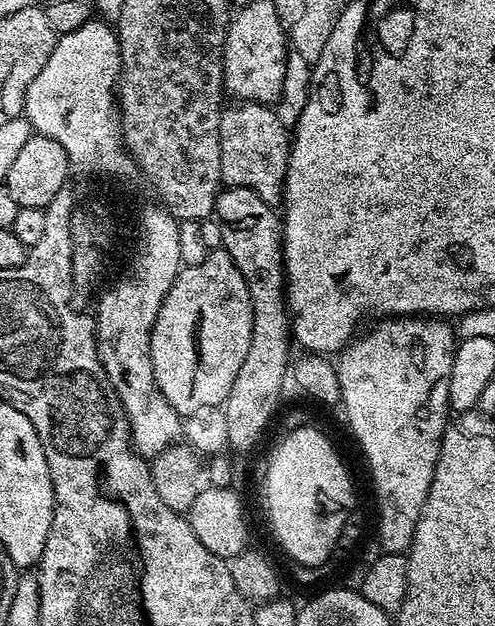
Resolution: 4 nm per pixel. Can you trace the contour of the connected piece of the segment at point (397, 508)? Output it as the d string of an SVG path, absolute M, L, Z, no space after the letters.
M416 314L413 316L392 316L378 321L363 337L352 339L351 343L338 353L337 371L339 374L339 385L341 386L341 408L347 411L347 420L351 423L351 432L355 435L357 443L363 447L363 456L371 467L371 480L375 483L375 500L379 503L379 544L383 552L406 553L411 547L411 539L417 530L417 522L423 516L425 498L429 494L429 486L433 482L433 470L439 457L439 443L443 441L443 434L449 427L447 414L449 407L447 402L447 379L450 376L450 367L453 366L454 354L457 345L457 332L451 328L446 319L433 316Z

